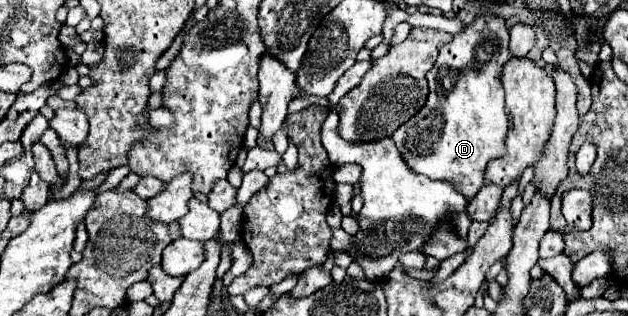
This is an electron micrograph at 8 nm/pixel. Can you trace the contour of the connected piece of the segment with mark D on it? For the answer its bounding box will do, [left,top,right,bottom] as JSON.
[391,17,509,201]

